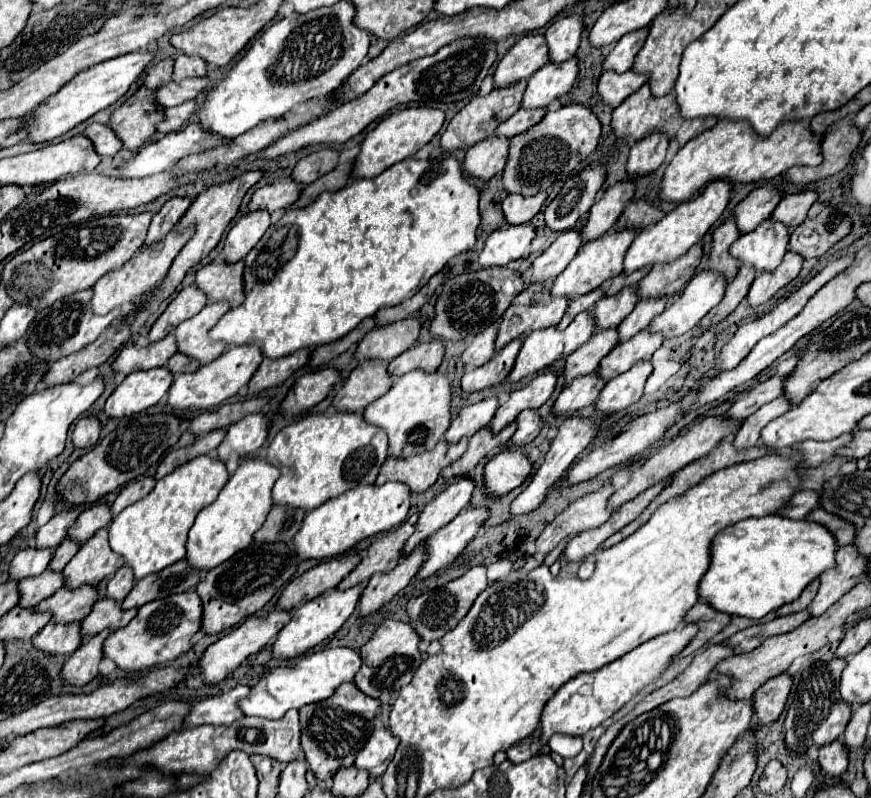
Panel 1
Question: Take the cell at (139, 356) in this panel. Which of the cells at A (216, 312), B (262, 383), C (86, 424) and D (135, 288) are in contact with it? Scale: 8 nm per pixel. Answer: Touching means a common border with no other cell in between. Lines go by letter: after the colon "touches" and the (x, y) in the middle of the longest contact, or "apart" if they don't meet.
A: touches (175, 341)
B: apart
C: apart
D: apart

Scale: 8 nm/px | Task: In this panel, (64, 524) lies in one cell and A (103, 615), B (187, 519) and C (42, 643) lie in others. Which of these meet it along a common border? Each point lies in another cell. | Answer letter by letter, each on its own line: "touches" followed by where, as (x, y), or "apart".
A: apart
B: apart
C: apart

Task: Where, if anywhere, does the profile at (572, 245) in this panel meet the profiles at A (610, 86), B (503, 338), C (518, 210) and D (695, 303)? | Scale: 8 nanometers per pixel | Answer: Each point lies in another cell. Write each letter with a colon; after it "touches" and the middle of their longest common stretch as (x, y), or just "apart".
A: apart
B: touches (540, 282)
C: apart
D: apart

